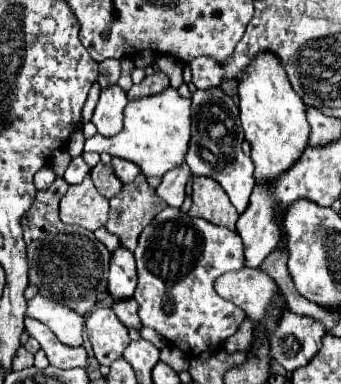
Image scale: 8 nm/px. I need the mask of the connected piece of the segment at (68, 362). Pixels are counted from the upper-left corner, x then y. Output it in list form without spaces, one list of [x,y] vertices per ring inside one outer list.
[[[25,318],[25,328],[33,338],[37,338],[41,348],[45,350],[49,364],[59,368],[89,368],[89,354],[83,346],[73,348],[59,342],[59,338],[55,338],[55,334],[47,330],[47,326],[35,322],[33,318]]]

